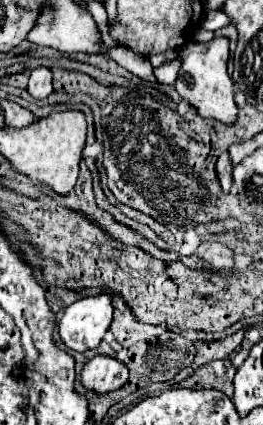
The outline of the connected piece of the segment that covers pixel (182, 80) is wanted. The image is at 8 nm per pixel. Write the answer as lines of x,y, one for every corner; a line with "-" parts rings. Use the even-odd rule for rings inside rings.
220,37
210,43
186,43
180,49
182,67
180,77
174,81
174,87
178,95
190,103
200,117
204,119
216,119
220,123
232,125
238,117
238,107
234,103
234,83
226,71
228,61
228,39

